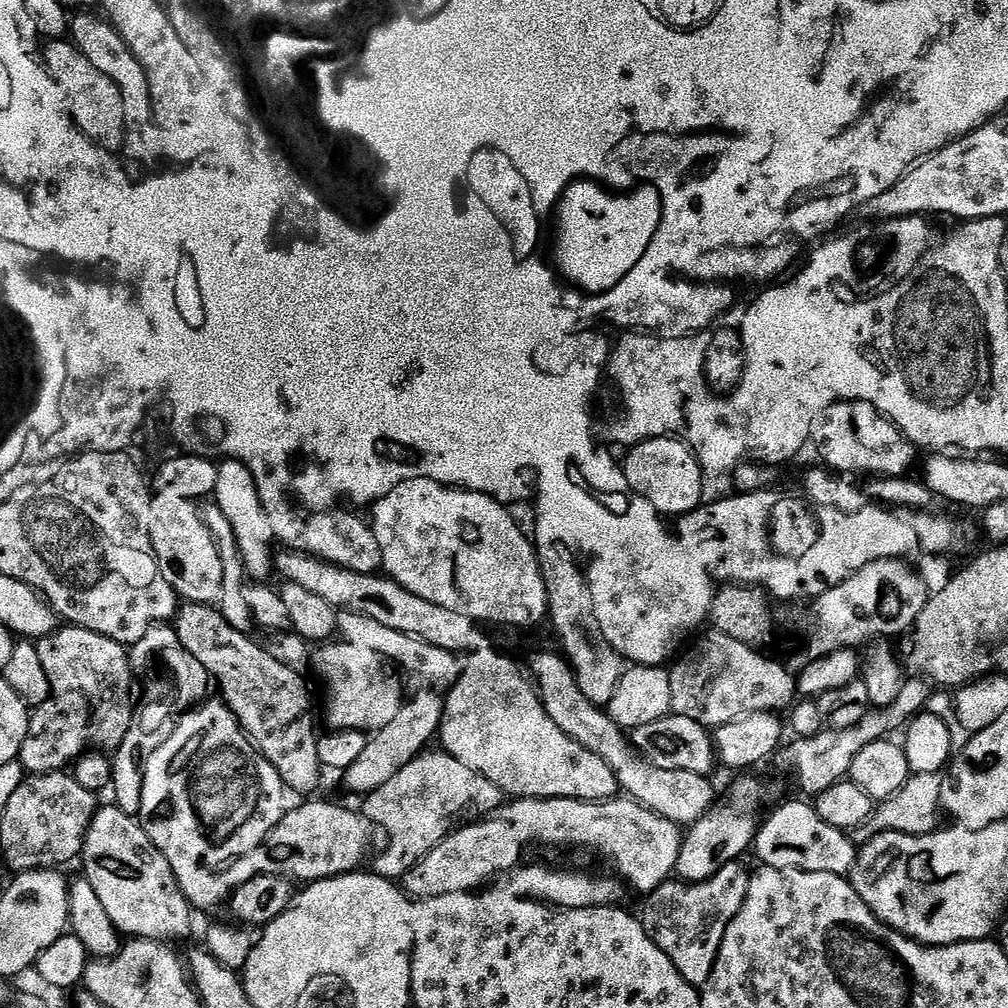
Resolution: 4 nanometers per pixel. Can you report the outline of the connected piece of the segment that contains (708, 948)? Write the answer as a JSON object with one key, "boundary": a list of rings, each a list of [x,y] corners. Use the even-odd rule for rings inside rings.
{"boundary":[[[737,862],[722,866],[714,878],[697,884],[669,878],[662,886],[647,893],[645,900],[648,901],[644,904],[642,915],[646,934],[658,946],[658,950],[662,950],[662,954],[674,962],[678,974],[682,974],[682,978],[694,986],[702,986],[710,978],[726,926],[730,926],[734,914],[738,914],[738,910],[742,910],[742,902],[746,902],[750,872],[742,865]]]}

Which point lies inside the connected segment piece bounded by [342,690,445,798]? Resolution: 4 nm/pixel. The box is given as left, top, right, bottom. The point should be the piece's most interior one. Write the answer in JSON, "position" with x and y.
{"position":[418,720]}

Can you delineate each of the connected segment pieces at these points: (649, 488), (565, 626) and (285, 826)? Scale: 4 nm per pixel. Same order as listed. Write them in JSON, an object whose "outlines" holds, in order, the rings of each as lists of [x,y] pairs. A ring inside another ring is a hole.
{"outlines":[[[[657,437],[652,439],[652,444],[635,449],[632,460],[628,461],[628,476],[628,482],[650,508],[678,512],[703,503],[701,493],[706,489],[705,473],[691,448],[676,438]]],[[[536,534],[533,535],[532,541],[546,584],[548,620],[550,624],[552,622],[562,644],[561,651],[575,674],[575,680],[583,696],[596,707],[607,707],[619,680],[628,669],[627,661],[613,647],[602,642],[593,616],[591,589],[583,569],[574,562],[572,551],[564,542],[540,542]]],[[[324,800],[300,804],[293,812],[292,809],[285,811],[278,826],[274,826],[268,835],[266,844],[276,844],[276,856],[284,856],[288,877],[296,882],[325,880],[355,872],[361,867],[360,859],[367,854],[374,833],[372,821],[359,811],[356,812],[338,804],[327,804]]]]}

